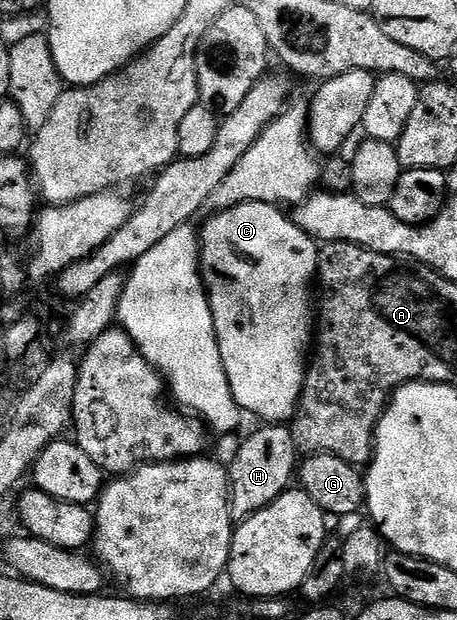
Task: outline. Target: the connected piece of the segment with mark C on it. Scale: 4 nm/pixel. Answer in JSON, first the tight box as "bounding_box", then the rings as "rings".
{"bounding_box":[198,203,319,425],"rings":[[[241,203],[227,211],[211,214],[210,235],[203,234],[198,249],[198,265],[202,273],[202,284],[206,287],[206,296],[212,309],[214,328],[218,334],[220,357],[224,361],[224,373],[228,377],[228,385],[232,389],[232,397],[247,416],[255,415],[270,425],[282,425],[293,420],[296,415],[298,398],[302,396],[302,382],[306,380],[308,352],[312,347],[312,336],[316,331],[316,307],[310,304],[310,286],[313,288],[318,274],[319,244],[309,235],[305,235],[295,225],[293,218],[286,215],[274,203]]]}

